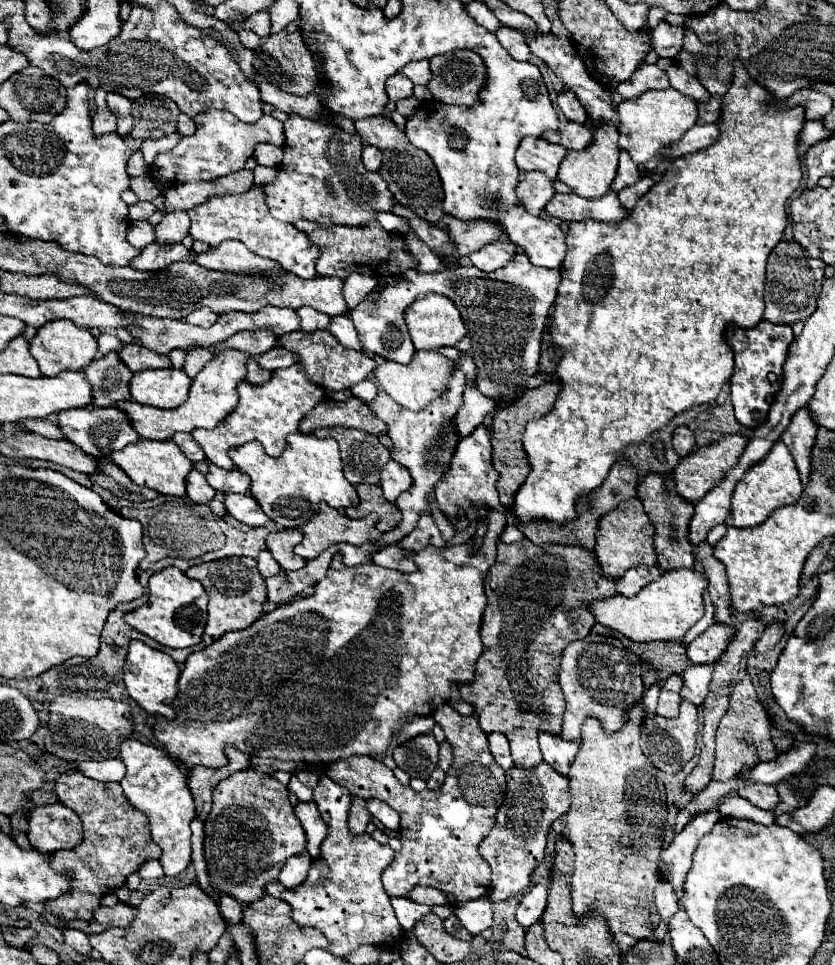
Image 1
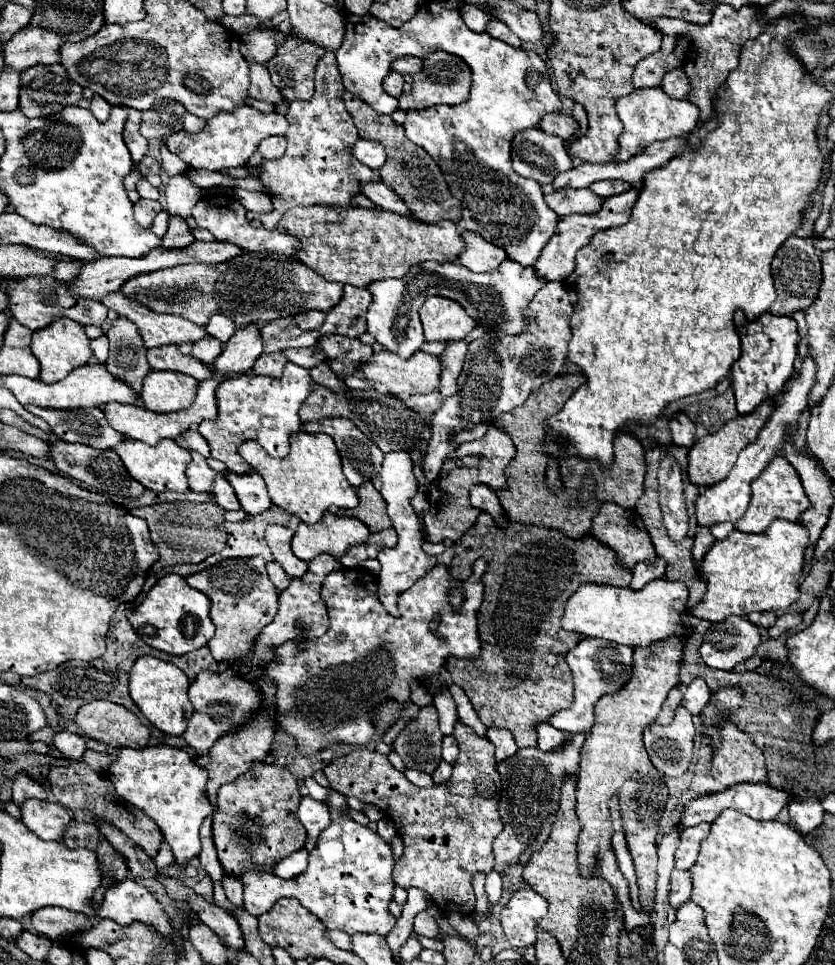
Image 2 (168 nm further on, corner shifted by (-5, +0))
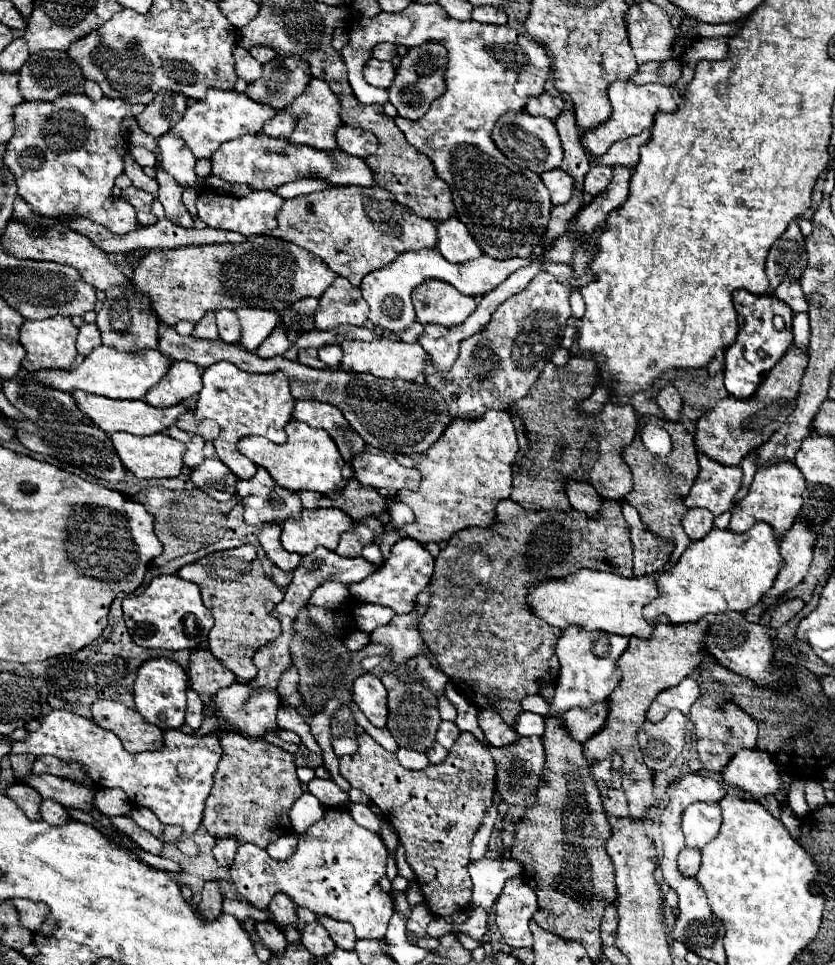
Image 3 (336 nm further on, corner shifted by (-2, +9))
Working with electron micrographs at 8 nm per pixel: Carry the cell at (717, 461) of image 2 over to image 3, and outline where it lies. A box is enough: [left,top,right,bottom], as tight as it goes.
[695,345,807,465]

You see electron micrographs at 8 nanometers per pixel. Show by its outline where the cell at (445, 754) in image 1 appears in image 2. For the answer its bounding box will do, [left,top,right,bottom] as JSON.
[442,736,458,764]

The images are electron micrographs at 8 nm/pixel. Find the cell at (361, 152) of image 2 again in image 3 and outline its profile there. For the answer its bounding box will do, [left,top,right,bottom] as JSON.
[335,125,379,159]

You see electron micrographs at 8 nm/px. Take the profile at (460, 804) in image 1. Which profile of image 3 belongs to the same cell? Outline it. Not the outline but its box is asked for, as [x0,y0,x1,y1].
[339,733,495,917]

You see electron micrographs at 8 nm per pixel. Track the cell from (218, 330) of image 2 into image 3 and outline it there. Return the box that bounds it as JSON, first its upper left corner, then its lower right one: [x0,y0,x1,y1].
[217,309,239,343]

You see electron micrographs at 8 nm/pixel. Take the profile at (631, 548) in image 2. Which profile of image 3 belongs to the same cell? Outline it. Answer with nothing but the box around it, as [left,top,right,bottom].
[567,481,603,517]

